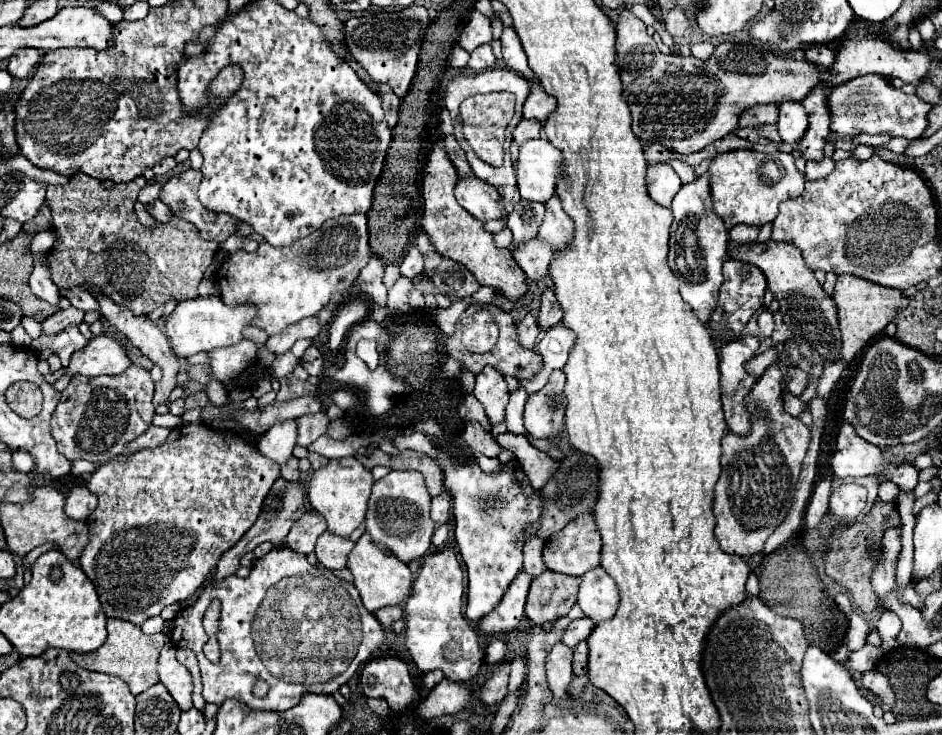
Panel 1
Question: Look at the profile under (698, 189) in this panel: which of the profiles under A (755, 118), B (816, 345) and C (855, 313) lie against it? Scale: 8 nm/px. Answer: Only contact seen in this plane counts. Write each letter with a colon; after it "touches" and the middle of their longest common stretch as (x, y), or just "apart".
A: apart
B: touches (727, 249)
C: apart

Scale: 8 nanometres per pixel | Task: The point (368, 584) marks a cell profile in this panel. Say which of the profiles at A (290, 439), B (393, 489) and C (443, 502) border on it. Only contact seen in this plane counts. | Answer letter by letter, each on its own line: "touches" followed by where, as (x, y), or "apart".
A: apart
B: touches (385, 548)
C: apart

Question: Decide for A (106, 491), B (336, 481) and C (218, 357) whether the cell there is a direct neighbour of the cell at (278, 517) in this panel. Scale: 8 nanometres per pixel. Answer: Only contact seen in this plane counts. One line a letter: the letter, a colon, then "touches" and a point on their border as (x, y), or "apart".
A: touches (248, 529)
B: touches (304, 488)
C: apart

